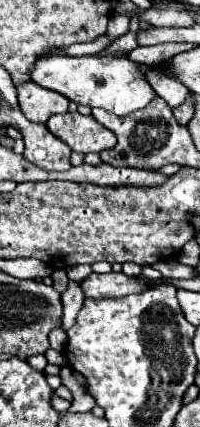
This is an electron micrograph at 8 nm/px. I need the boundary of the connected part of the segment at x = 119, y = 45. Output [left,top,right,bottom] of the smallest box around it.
[101,16,139,53]

